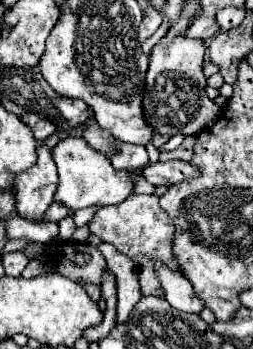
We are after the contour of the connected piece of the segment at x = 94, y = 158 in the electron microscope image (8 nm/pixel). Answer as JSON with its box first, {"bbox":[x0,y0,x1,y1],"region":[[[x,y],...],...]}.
{"bbox":[52,138,132,210],"region":[[[82,138],[60,140],[52,150],[52,158],[58,166],[58,178],[60,178],[54,200],[62,202],[70,210],[88,208],[94,204],[114,206],[114,204],[124,202],[132,194],[130,176],[124,172],[116,172],[110,164],[110,160],[102,152],[92,150],[86,142],[82,142]]]}

